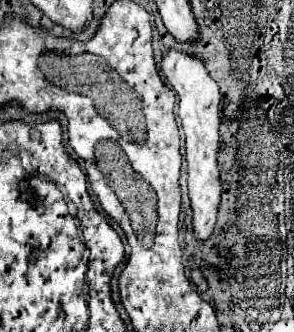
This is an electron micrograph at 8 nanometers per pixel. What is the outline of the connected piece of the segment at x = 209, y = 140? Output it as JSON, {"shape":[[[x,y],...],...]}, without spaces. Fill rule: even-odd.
{"shape":[[[171,50],[161,62],[161,70],[179,96],[179,116],[185,132],[185,156],[187,156],[187,172],[189,172],[189,198],[193,210],[193,232],[199,242],[205,242],[213,234],[217,222],[217,208],[221,202],[221,180],[217,168],[221,92],[217,82],[205,70],[205,64],[195,56],[187,56],[183,52]]]}

